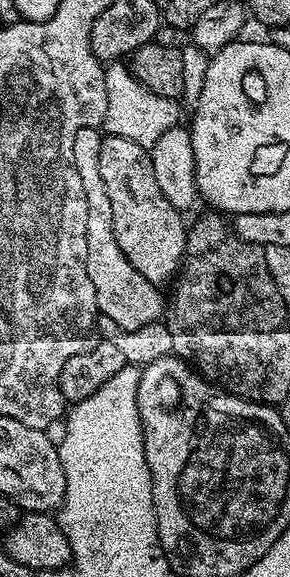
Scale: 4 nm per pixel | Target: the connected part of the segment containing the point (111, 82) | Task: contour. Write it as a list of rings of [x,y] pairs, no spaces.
[[[110,63],[105,66],[106,70],[106,86],[108,87],[108,111],[104,115],[101,128],[109,135],[120,135],[124,139],[132,139],[132,143],[140,143],[144,146],[155,145],[164,135],[164,131],[168,131],[172,126],[179,124],[178,117],[179,102],[173,97],[161,97],[152,91],[148,91],[148,87],[144,87],[144,83],[140,83],[134,77],[134,73],[125,64]]]

